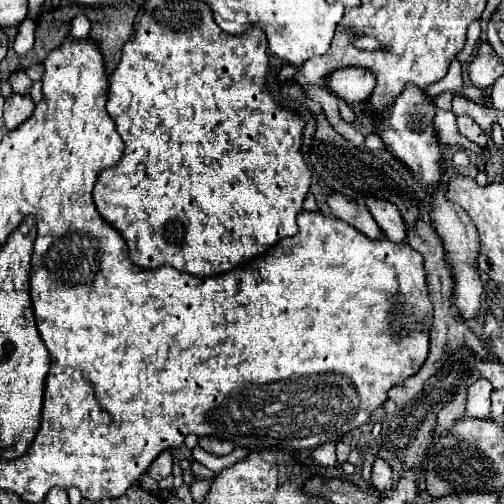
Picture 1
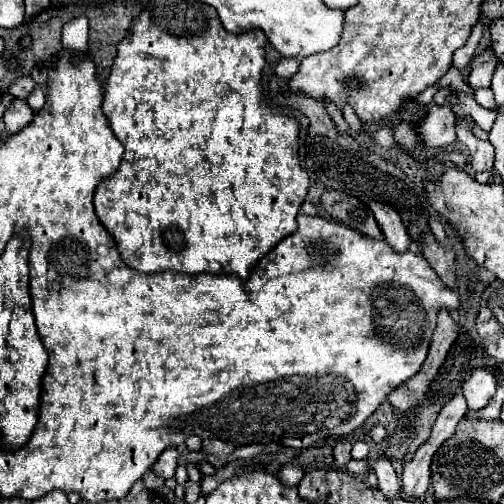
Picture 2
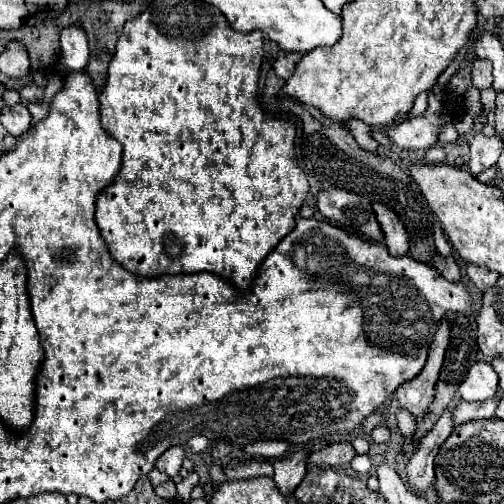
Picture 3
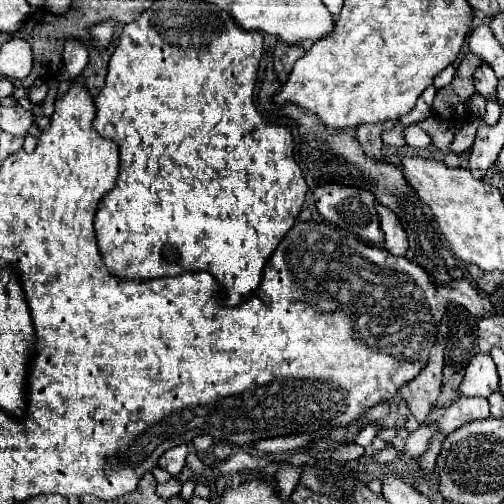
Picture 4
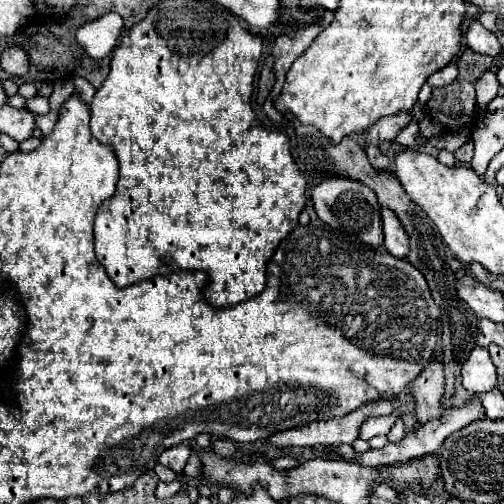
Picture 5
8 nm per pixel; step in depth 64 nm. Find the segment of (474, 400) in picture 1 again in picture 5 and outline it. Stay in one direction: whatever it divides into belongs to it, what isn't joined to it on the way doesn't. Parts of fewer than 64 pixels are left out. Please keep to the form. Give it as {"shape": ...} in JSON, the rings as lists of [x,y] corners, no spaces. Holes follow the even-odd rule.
{"shape":[[[476,346],[472,350],[470,358],[462,366],[462,378],[464,378],[464,388],[470,394],[484,394],[496,388],[496,368],[486,348]]]}

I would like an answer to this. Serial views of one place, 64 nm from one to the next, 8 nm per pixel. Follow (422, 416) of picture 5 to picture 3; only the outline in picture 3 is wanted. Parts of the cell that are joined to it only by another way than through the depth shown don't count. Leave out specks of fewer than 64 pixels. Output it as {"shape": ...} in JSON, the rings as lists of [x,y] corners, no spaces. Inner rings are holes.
{"shape":[[[444,316],[442,324],[436,330],[434,340],[430,344],[426,366],[422,368],[422,372],[416,378],[412,378],[410,382],[404,382],[392,394],[394,400],[400,404],[400,408],[408,410],[414,416],[420,416],[426,412],[426,408],[430,406],[430,402],[434,398],[434,388],[438,382],[438,374],[440,374],[448,344],[450,344],[450,320]]]}

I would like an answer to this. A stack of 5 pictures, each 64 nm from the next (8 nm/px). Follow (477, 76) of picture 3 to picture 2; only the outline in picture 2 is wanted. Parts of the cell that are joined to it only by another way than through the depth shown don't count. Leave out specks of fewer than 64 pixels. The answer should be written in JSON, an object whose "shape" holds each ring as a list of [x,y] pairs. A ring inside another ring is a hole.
{"shape":[[[490,48],[482,50],[472,60],[472,70],[470,70],[470,76],[468,76],[468,84],[472,88],[490,88],[496,64],[498,64],[498,60],[496,60],[494,52]]]}

